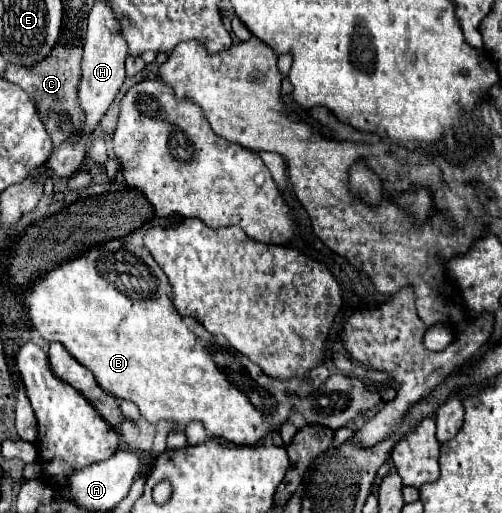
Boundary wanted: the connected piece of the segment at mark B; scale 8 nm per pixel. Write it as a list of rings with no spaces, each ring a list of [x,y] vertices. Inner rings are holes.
[[[124,239],[102,243],[72,263],[58,267],[48,279],[40,279],[26,297],[26,305],[30,307],[30,321],[40,335],[46,341],[60,341],[78,363],[94,373],[96,383],[106,393],[120,401],[132,401],[148,423],[156,425],[162,419],[172,423],[180,433],[198,421],[210,437],[222,437],[242,447],[258,445],[290,419],[294,411],[292,397],[308,397],[328,379],[324,365],[316,367],[316,371],[308,371],[314,383],[306,383],[306,379],[290,379],[290,383],[286,383],[264,375],[256,363],[232,349],[224,337],[214,337],[194,317],[182,317],[172,303],[170,281],[152,253]]]

